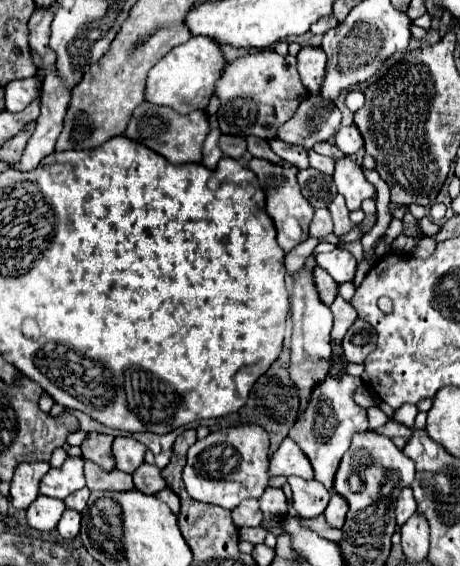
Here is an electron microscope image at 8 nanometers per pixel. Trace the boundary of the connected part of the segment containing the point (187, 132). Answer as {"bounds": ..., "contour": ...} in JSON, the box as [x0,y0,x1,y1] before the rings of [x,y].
{"bounds":[124,101,210,163],"contour":[[[144,101],[142,105],[136,107],[124,135],[132,141],[146,145],[154,153],[160,153],[170,163],[198,163],[202,157],[202,143],[204,143],[208,131],[210,131],[210,127],[208,127],[208,117],[204,111],[178,115],[176,111],[172,111],[168,107],[158,107],[158,105]]]}

